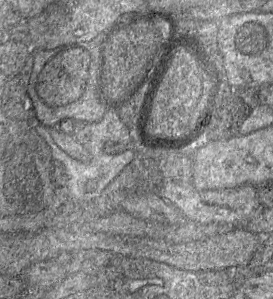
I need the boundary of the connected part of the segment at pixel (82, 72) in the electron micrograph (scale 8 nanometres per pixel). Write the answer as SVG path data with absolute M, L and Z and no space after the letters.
M81 46L59 52L40 72L36 91L49 107L63 107L77 101L84 93L88 78L91 55Z

